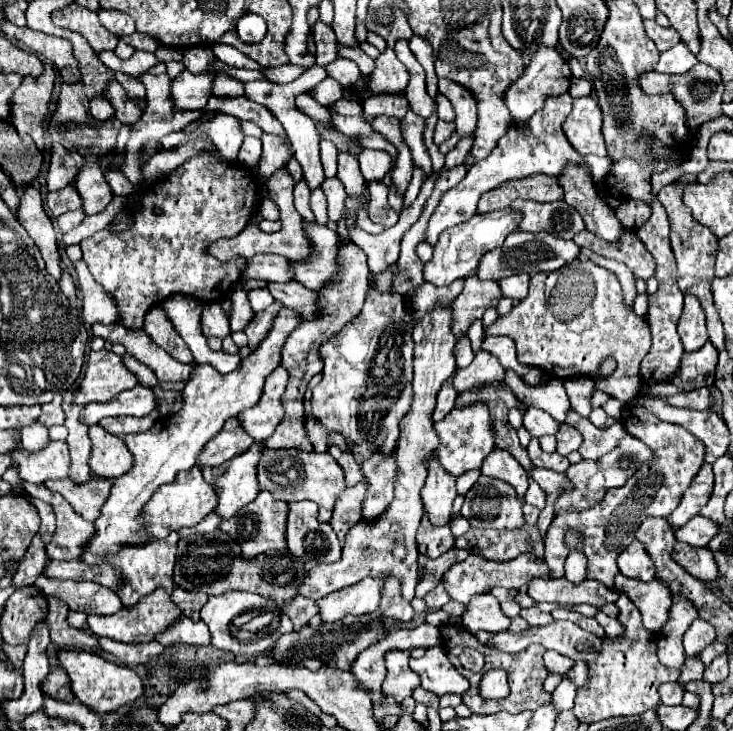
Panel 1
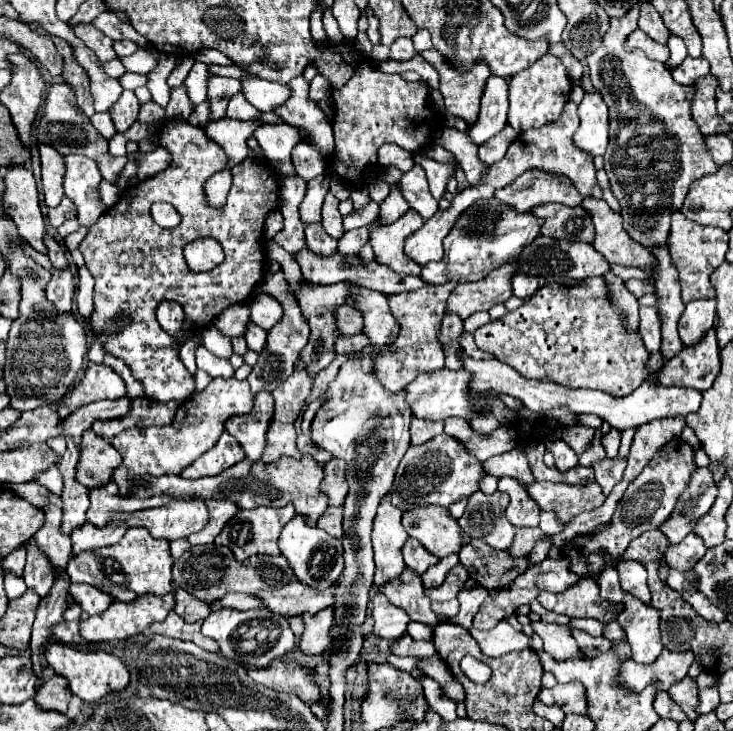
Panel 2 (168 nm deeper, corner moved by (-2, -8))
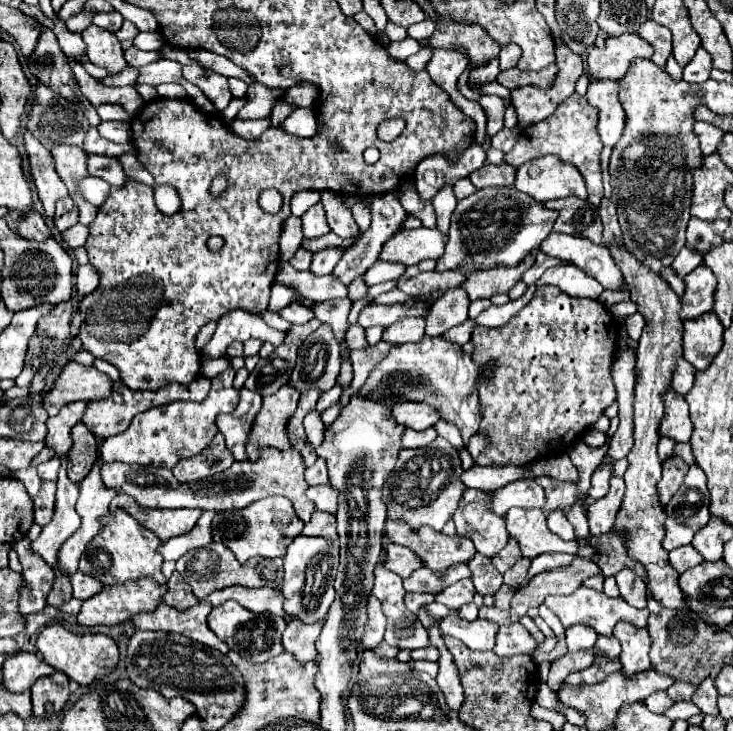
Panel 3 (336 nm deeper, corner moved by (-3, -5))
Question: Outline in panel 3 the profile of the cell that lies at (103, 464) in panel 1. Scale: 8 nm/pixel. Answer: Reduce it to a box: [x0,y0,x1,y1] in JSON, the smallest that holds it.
[69,423,99,481]

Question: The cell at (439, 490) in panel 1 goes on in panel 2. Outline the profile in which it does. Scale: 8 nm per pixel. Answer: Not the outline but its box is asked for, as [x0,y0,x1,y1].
[402,506,464,558]

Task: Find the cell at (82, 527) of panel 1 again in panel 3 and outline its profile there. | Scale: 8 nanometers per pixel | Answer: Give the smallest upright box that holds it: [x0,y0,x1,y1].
[101,495,203,541]

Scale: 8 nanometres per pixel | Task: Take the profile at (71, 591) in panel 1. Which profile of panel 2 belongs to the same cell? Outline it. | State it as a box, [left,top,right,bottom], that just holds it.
[72,584,112,616]

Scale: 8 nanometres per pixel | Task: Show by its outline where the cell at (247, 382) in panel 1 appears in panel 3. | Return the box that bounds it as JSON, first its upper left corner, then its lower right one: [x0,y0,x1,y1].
[99,367,239,469]

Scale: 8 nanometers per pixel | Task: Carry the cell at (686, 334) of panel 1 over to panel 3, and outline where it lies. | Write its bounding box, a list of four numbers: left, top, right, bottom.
[681,265,717,321]

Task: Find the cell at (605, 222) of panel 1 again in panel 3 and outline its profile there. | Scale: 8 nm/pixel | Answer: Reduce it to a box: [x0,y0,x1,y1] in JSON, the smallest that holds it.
[607,243,685,609]

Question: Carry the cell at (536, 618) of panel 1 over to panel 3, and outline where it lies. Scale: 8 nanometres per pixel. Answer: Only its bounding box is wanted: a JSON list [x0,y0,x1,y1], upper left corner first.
[547,649,593,691]

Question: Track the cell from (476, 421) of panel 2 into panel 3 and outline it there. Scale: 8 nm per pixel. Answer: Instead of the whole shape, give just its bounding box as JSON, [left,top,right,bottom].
[467,433,487,459]

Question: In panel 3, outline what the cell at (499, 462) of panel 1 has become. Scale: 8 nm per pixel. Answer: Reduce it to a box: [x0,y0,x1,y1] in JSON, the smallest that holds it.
[505,509,579,559]

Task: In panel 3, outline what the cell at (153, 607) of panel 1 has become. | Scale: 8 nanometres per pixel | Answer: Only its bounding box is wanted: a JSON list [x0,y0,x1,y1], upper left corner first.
[77,579,167,627]

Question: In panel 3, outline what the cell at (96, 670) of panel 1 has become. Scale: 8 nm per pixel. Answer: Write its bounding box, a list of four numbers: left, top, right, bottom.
[37,623,119,685]

